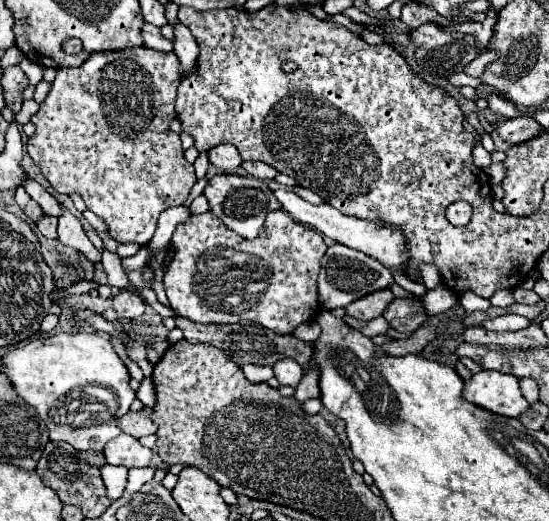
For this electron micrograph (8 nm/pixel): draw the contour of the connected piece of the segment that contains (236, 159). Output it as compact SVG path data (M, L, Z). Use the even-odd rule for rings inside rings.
M218 145L218 147L212 147L208 151L208 157L210 157L210 163L226 173L234 173L234 169L242 163L242 157L238 155L236 147L234 145Z

